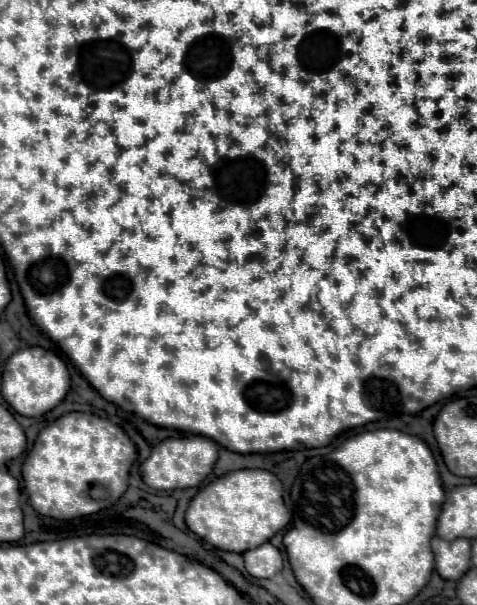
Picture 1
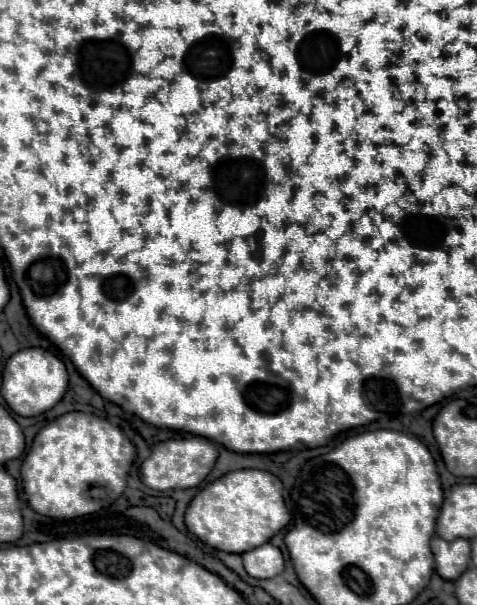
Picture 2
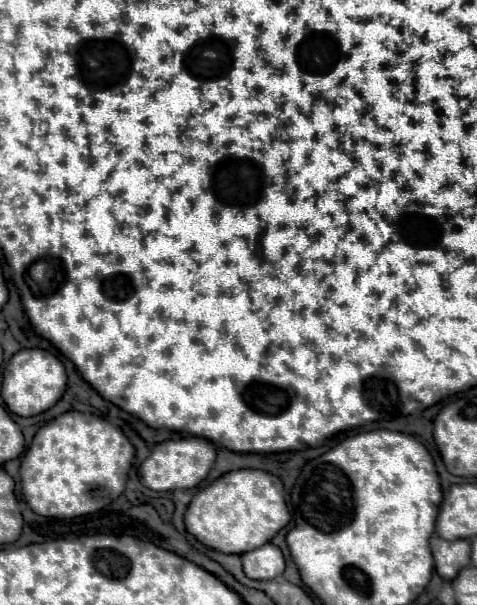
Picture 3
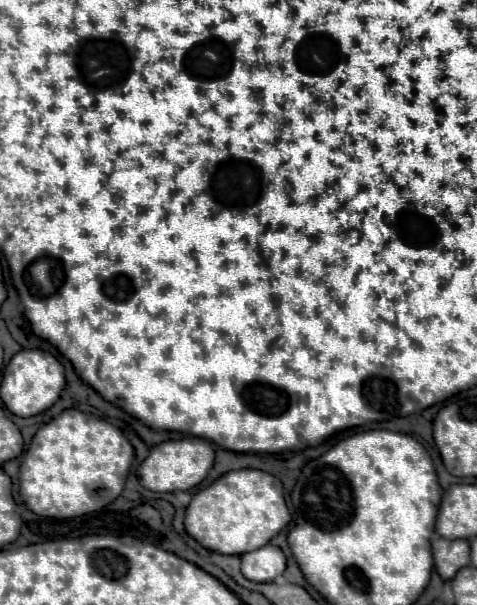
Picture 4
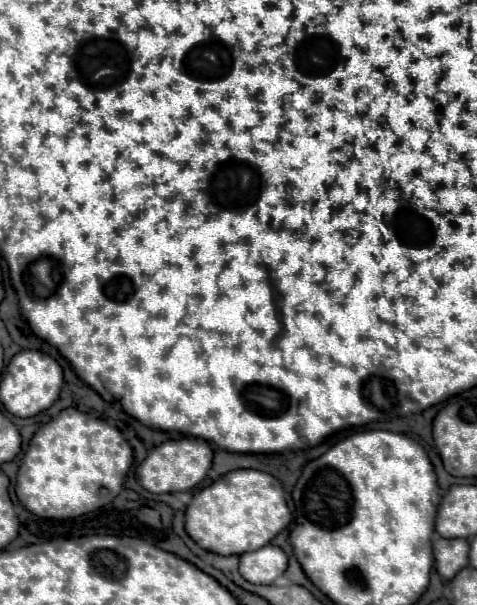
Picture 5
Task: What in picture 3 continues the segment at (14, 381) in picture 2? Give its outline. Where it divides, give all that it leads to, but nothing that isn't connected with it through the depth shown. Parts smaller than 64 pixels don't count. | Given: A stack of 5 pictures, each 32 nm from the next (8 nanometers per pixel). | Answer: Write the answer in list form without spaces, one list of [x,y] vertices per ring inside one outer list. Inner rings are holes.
[[[26,348],[16,352],[2,372],[2,398],[10,412],[18,416],[36,416],[52,408],[66,390],[66,370],[64,364],[50,352],[42,348]]]

